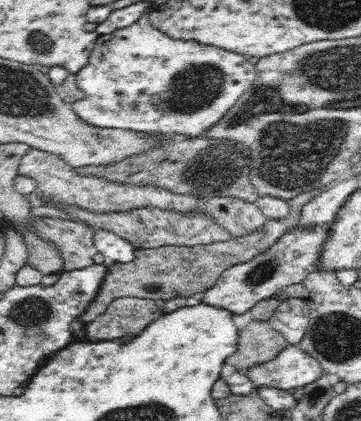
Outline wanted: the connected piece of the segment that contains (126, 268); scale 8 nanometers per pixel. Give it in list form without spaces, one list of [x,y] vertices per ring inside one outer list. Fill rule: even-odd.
[[[316,188],[292,198],[289,201],[290,212],[286,218],[267,219],[266,224],[254,233],[246,236],[233,237],[224,242],[212,244],[198,244],[196,246],[181,247],[180,245],[161,246],[160,248],[136,249],[134,260],[128,263],[114,263],[102,282],[100,291],[88,309],[78,319],[86,324],[96,320],[105,309],[117,299],[135,297],[140,299],[170,301],[176,298],[189,298],[197,293],[204,293],[216,285],[225,269],[236,264],[245,264],[260,252],[268,250],[276,240],[289,229],[299,225],[302,207],[314,196],[326,188]]]

